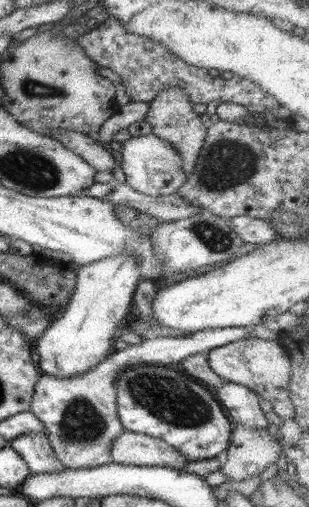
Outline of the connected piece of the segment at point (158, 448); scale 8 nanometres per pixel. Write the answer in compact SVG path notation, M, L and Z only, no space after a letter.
M125 430L114 438L111 461L137 467L165 467L182 470L187 465L186 456L164 440Z

